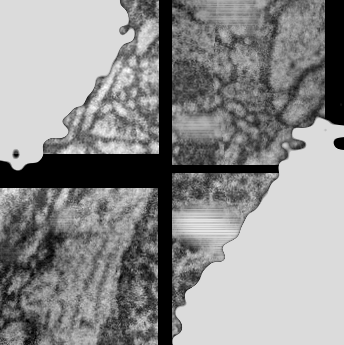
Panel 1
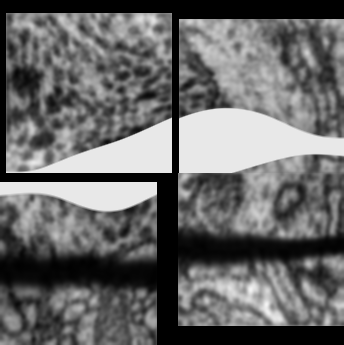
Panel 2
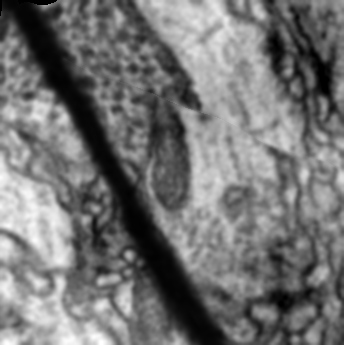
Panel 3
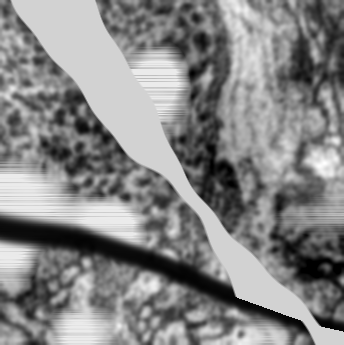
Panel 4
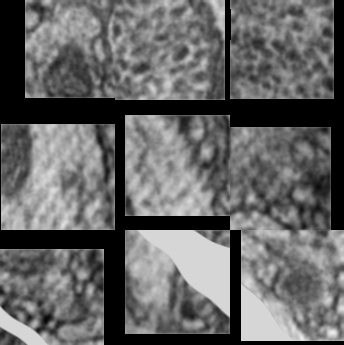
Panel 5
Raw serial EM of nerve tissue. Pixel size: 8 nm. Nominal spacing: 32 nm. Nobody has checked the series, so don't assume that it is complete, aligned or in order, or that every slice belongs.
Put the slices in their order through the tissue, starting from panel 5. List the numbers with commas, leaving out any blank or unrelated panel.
5, 3, 2, 1, 4

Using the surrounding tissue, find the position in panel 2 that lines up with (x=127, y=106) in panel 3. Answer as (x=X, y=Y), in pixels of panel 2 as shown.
(x=186, y=103)

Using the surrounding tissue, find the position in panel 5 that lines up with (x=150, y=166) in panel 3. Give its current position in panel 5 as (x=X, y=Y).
(x=111, y=20)

